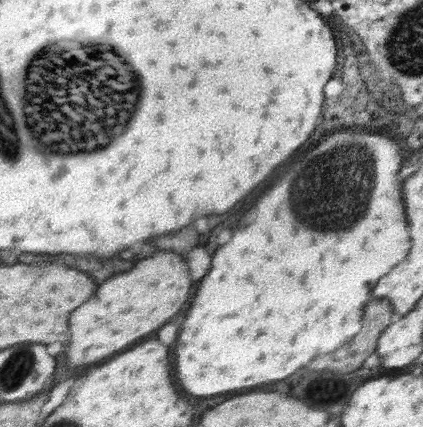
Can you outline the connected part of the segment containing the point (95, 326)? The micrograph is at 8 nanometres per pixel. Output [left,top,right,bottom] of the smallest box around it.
[65,249,192,368]

